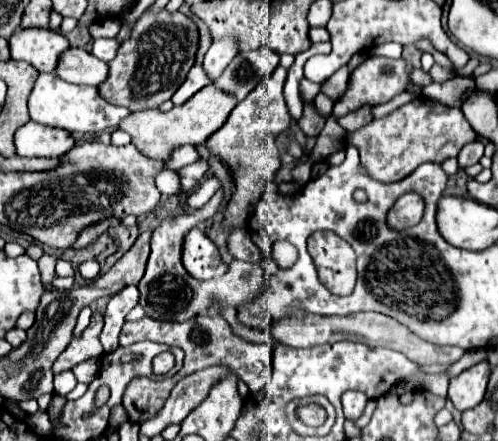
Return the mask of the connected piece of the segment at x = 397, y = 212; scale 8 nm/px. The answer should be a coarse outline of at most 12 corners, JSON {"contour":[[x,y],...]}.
{"contour":[[419,193],[395,201],[387,219],[393,229],[417,225],[425,211]]}

